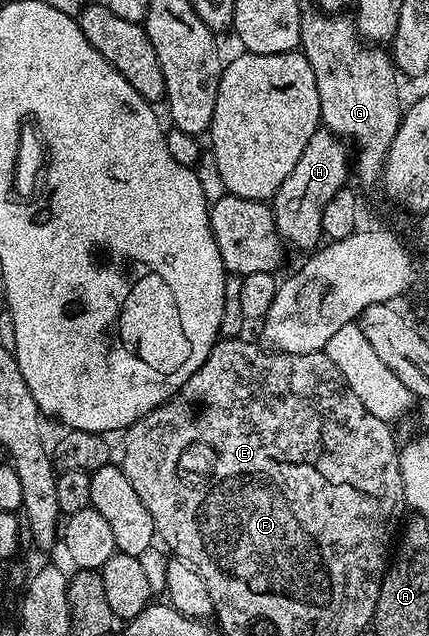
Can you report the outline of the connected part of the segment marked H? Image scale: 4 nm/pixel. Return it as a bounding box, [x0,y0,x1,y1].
[269,130,349,249]

